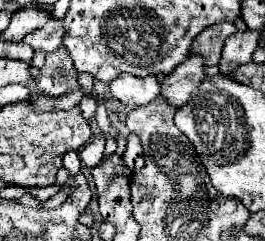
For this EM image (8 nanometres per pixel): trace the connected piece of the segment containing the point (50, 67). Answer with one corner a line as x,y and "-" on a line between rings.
64,46
46,54
46,62
34,82
36,88
50,96
62,96
64,92
80,90
78,70
74,68
74,62
70,60
70,54

